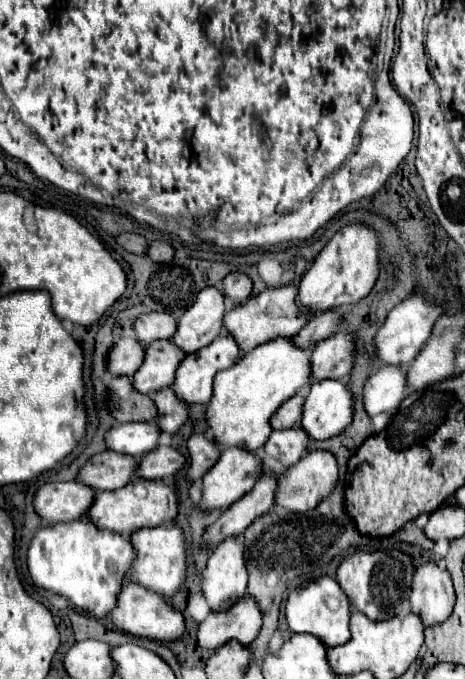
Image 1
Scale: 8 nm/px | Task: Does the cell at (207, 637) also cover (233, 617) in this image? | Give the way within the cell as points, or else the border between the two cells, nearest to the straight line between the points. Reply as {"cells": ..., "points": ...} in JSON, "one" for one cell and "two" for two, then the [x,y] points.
{"cells":"one","points":[[216,622]]}

